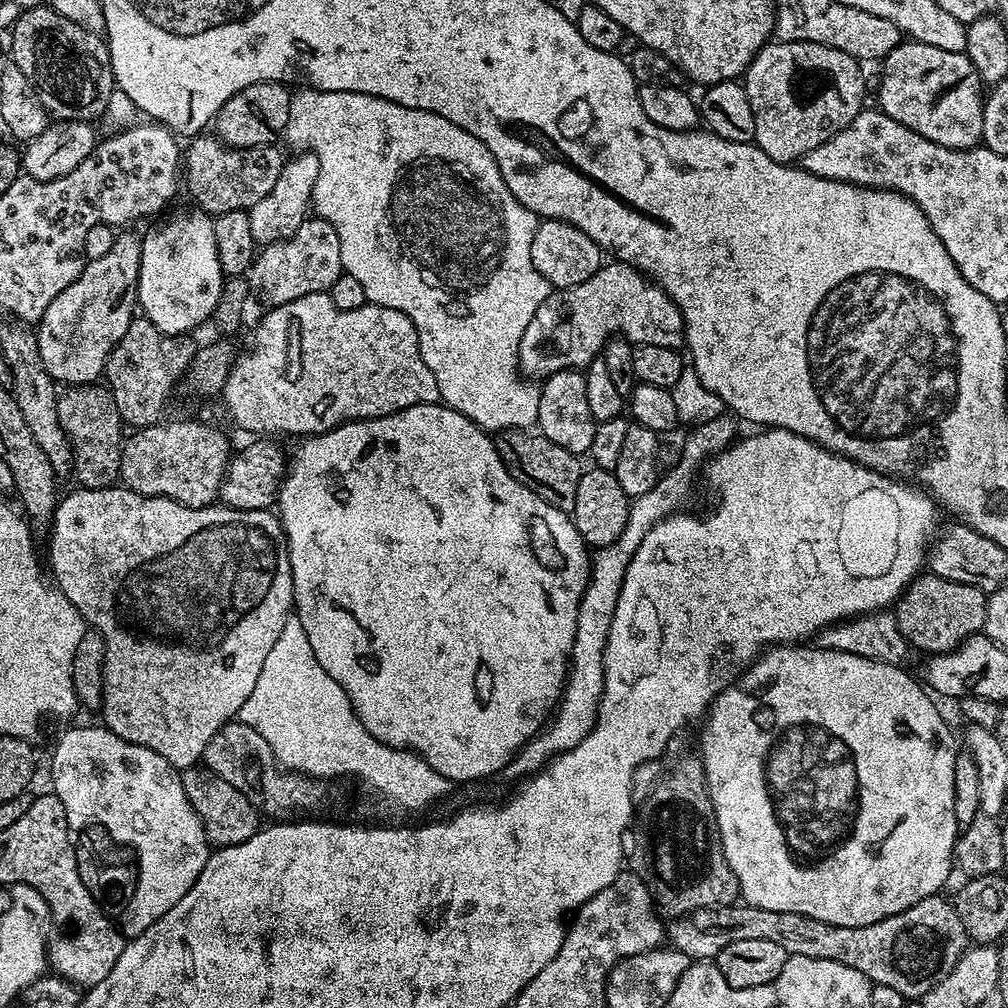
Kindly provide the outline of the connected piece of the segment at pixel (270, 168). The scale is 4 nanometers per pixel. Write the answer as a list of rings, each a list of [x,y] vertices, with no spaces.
[[[201,134],[191,141],[186,148],[186,155],[182,160],[182,168],[188,172],[188,188],[197,200],[199,207],[213,217],[221,216],[227,212],[247,212],[249,208],[258,206],[270,189],[278,182],[278,174],[282,174],[286,163],[286,156],[279,152],[279,147],[263,144],[257,148],[229,148],[223,140],[212,134]]]

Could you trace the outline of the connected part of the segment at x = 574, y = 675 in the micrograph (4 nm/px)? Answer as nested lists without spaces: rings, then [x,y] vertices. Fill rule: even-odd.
[[[685,370],[682,378],[671,389],[677,418],[681,425],[700,424],[684,440],[680,448],[680,457],[672,469],[665,471],[656,484],[641,496],[629,503],[626,530],[610,546],[595,549],[590,556],[588,585],[582,594],[582,602],[578,606],[578,618],[574,630],[574,646],[570,657],[568,679],[564,685],[564,695],[556,705],[549,721],[543,729],[536,733],[524,747],[512,757],[510,772],[519,778],[538,772],[554,756],[560,756],[566,750],[574,750],[596,721],[598,706],[604,689],[604,647],[610,634],[610,624],[614,622],[614,608],[618,606],[618,594],[622,590],[622,578],[626,578],[626,566],[630,566],[630,558],[642,546],[642,538],[650,534],[650,530],[658,522],[671,516],[685,507],[684,499],[688,491],[696,484],[696,475],[703,473],[706,462],[717,452],[723,452],[729,444],[737,439],[737,417],[725,414],[726,409],[722,398],[706,386],[702,386],[702,378],[691,370]]]

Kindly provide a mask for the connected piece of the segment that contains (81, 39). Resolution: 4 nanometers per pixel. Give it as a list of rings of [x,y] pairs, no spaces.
[[[37,6],[23,12],[17,18],[16,23],[12,25],[10,35],[12,35],[11,63],[16,64],[18,70],[22,70],[22,74],[26,74],[26,78],[32,80],[32,85],[36,88],[36,93],[42,98],[42,106],[46,106],[46,110],[56,120],[87,120],[89,122],[96,122],[96,119],[107,110],[108,103],[112,100],[112,92],[114,93],[114,77],[112,74],[110,54],[108,53],[108,45],[103,35],[91,32],[90,30],[82,30],[82,26],[70,22],[70,18],[62,18],[62,14],[58,14],[53,8],[47,6]]]

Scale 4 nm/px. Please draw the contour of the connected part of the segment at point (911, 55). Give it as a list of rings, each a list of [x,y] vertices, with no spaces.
[[[908,38],[890,50],[890,54],[882,61],[882,67],[878,108],[894,118],[894,122],[902,122],[902,126],[922,134],[922,138],[930,138],[930,142],[938,142],[938,146],[947,148],[974,148],[983,141],[982,114],[986,96],[983,91],[980,93],[982,81],[967,52],[942,50],[941,47],[924,45]]]

